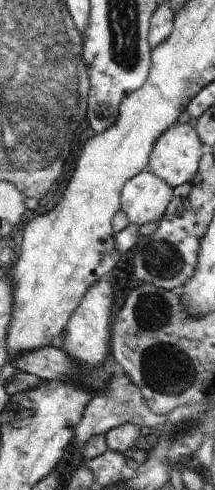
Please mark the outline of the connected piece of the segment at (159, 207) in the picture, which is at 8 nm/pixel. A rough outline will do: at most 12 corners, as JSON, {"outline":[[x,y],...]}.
{"outline":[[148,169],[124,186],[132,224],[160,221],[175,189]]}

